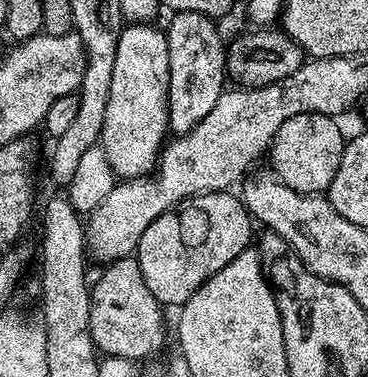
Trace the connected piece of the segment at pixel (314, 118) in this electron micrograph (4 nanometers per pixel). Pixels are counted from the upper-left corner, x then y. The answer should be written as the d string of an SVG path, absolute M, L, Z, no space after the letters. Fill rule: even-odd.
M300 114L291 116L279 132L275 132L273 145L269 147L268 161L273 161L272 173L283 184L301 194L321 194L328 191L335 172L339 172L339 160L343 160L346 135L341 135L341 126L336 117L327 114Z

